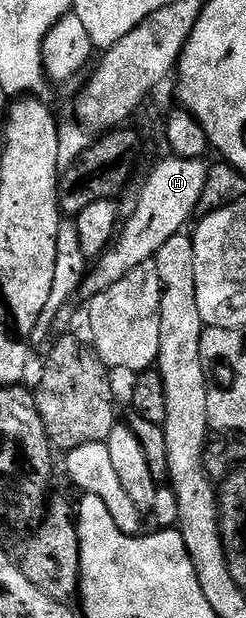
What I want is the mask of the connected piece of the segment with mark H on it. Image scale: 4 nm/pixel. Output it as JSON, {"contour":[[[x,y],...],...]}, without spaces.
{"contour":[[[166,157],[151,171],[151,176],[143,183],[137,194],[133,213],[126,216],[121,230],[113,242],[98,258],[99,264],[90,268],[81,284],[82,294],[90,297],[99,295],[105,289],[117,285],[125,273],[137,269],[145,261],[154,259],[155,254],[169,241],[169,237],[180,234],[183,227],[199,209],[201,192],[205,189],[208,164],[203,159],[177,159]]]}

